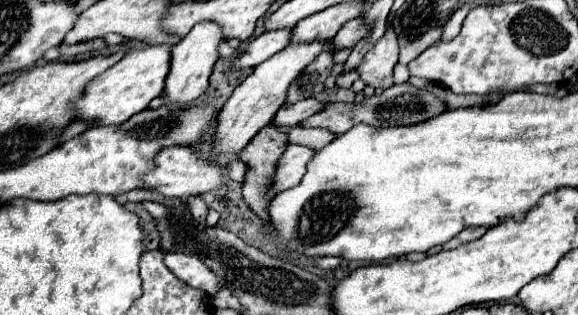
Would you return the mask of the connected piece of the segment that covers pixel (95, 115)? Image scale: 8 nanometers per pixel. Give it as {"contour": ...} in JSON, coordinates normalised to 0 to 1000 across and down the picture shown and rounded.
{"contour":[[[253,143],[246,156],[225,156],[197,213],[166,244],[145,308],[131,327],[131,371],[152,378],[159,397],[204,397],[232,359],[256,346],[260,321],[284,289],[284,263],[294,225],[294,143]]]}

